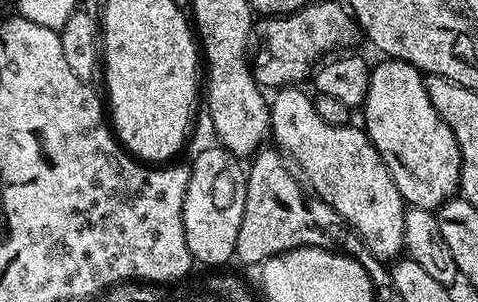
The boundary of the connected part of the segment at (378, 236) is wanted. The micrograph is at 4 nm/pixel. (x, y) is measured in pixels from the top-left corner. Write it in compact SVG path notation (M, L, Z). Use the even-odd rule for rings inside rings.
M290 86L276 89L272 93L269 106L269 127L272 139L277 139L276 147L296 167L301 167L300 175L307 181L308 187L327 206L331 206L343 217L350 228L360 236L361 241L382 262L393 262L402 255L405 243L403 242L403 218L405 217L406 202L399 194L383 158L379 158L379 150L369 141L369 136L360 127L353 128L349 124L331 126L315 114L313 96L304 92L304 87Z

